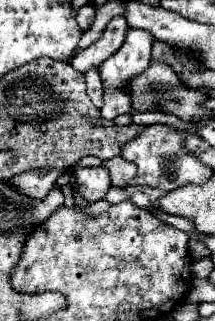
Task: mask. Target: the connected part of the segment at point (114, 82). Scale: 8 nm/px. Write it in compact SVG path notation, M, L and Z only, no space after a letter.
M129 27L125 41L117 53L101 63L101 75L105 81L105 103L101 107L101 117L115 119L121 113L133 113L131 101L123 91L129 77L135 77L151 61L153 37L145 37L141 29Z

